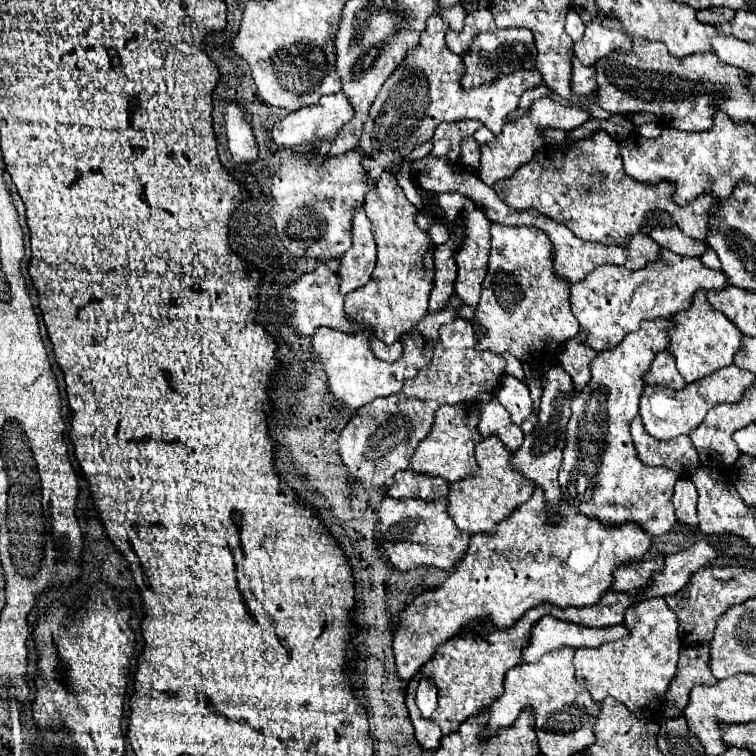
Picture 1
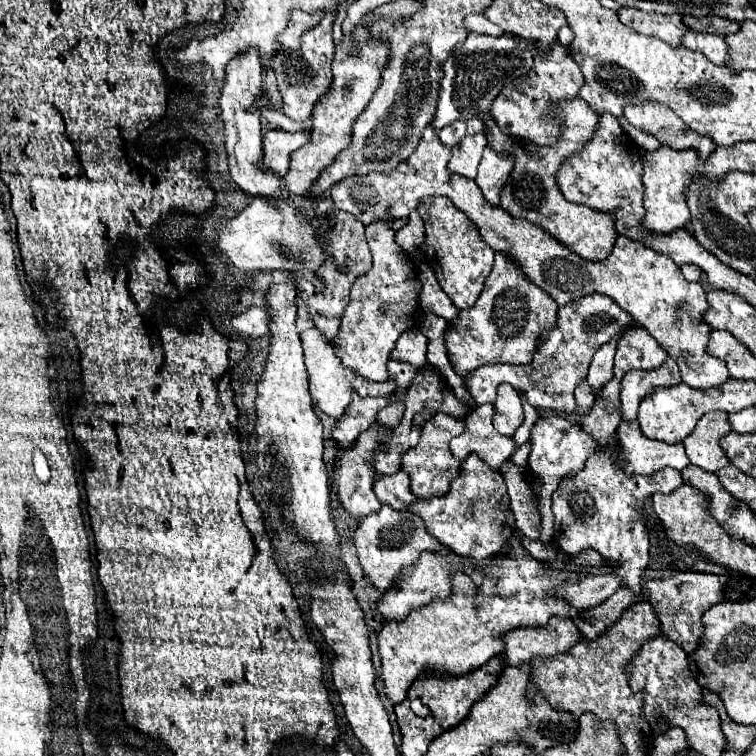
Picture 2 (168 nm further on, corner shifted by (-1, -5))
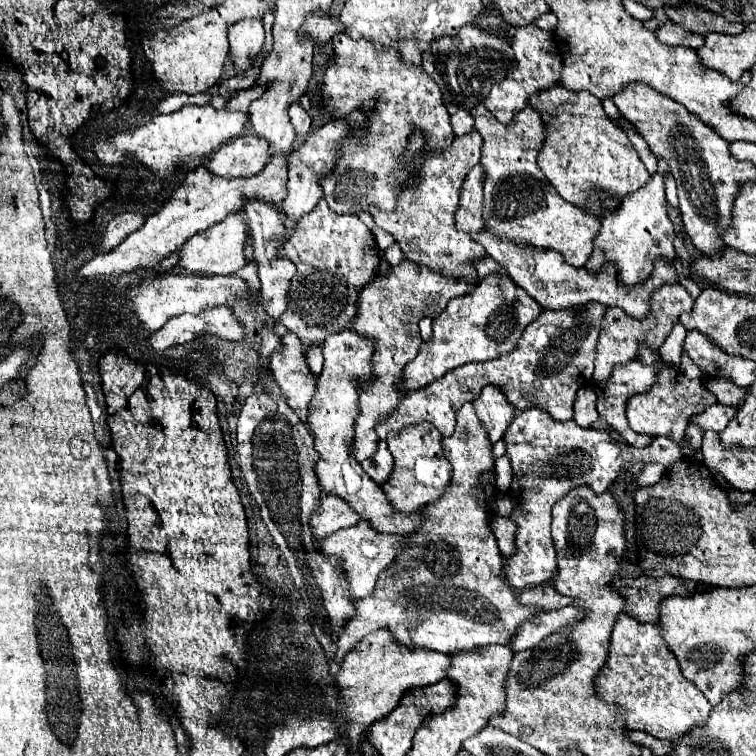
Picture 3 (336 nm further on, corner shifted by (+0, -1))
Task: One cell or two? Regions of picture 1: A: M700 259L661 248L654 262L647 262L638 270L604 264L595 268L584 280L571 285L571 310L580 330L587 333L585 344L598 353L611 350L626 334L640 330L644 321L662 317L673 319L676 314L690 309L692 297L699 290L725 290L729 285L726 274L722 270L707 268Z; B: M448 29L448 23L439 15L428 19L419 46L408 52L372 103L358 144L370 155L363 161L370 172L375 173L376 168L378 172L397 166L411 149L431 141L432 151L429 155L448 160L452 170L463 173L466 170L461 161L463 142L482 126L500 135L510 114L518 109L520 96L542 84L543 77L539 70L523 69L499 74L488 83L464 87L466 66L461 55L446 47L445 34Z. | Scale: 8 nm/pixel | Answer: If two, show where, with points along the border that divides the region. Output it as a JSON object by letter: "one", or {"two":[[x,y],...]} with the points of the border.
{"A":"one","B":{"two":[[483,125],[474,118],[443,122],[433,131],[431,140]]}}

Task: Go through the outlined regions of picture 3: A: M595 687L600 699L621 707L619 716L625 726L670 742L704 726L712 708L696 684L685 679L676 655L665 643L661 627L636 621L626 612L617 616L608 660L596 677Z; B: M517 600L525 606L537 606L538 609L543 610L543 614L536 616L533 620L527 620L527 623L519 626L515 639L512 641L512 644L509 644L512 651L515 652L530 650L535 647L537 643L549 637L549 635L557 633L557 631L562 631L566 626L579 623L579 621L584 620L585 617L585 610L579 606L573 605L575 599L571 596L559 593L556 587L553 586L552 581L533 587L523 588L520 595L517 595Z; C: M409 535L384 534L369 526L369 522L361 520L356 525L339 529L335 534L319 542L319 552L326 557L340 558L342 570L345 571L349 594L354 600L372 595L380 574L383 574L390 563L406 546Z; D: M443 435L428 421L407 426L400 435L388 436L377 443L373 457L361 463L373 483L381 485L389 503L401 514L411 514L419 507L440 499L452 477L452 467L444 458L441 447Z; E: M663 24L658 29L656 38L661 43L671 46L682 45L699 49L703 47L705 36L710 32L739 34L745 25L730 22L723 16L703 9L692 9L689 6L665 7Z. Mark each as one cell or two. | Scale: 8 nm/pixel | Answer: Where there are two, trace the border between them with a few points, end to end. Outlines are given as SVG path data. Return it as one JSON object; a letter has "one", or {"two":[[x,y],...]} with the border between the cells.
{"A":"one","B":{"two":[[572,605],[557,608],[543,612]]},"C":"one","D":{"two":[[385,440],[393,463],[391,473],[380,484]]},"E":{"two":[[665,18],[677,22],[688,31],[704,36]]}}

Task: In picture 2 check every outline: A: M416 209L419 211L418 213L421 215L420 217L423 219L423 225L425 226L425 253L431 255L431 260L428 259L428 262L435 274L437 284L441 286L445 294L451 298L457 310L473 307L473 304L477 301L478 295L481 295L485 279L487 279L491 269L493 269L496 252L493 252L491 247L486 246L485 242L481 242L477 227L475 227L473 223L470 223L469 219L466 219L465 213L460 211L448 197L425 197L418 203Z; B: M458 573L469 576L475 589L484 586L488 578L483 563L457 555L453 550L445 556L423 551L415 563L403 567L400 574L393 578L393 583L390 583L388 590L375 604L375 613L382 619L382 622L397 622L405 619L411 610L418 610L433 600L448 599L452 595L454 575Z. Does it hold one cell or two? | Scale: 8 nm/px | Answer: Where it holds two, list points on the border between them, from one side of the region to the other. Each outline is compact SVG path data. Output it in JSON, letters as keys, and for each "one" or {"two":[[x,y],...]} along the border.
{"A":"one","B":"one"}

